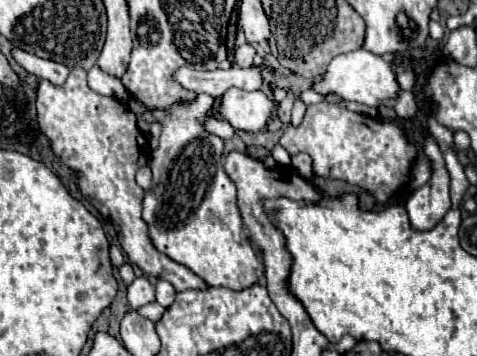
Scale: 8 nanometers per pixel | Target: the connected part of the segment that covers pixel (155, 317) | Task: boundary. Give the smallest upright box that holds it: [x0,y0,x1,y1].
[138,301,164,321]

